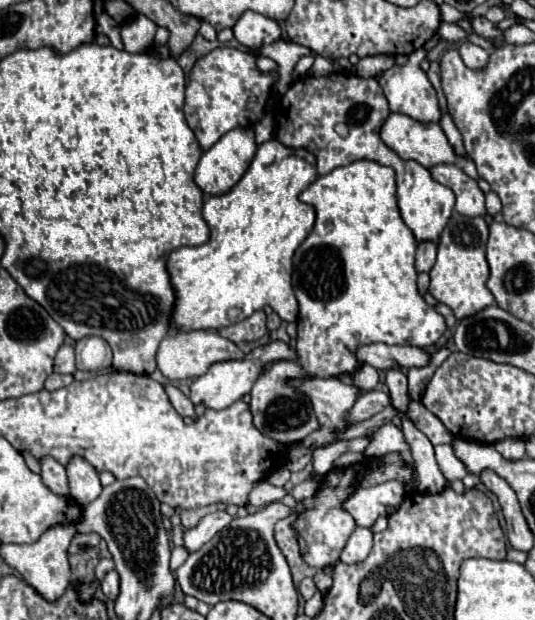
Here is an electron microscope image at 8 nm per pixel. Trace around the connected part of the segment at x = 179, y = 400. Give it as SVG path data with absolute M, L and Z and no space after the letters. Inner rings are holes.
M166 385L166 393L168 393L168 397L170 397L172 407L174 407L182 417L190 417L190 419L194 419L194 421L198 419L192 401L190 401L186 395L182 395L182 393L180 393L176 387L172 387L172 385Z

